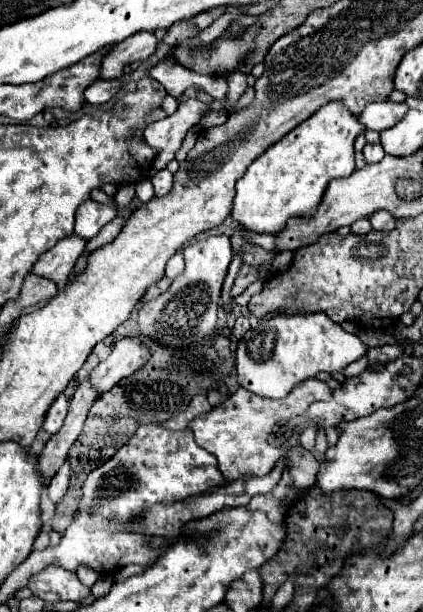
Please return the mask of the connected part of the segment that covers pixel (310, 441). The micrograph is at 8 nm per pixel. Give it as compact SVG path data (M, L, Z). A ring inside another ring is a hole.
M312 427L306 428L300 435L299 441L300 444L307 450L309 450L314 457L319 461L325 461L325 457L320 455L315 449L315 439L316 439L316 430Z

